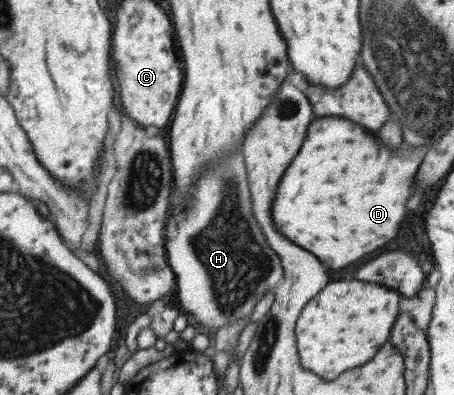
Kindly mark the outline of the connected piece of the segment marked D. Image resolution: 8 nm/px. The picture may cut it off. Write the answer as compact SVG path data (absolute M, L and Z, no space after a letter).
M315 116L307 125L305 141L297 157L291 161L287 173L283 173L281 183L277 185L277 195L271 209L277 229L281 229L281 233L285 233L289 241L301 245L303 249L309 249L309 253L313 253L321 263L333 269L345 267L365 257L397 235L397 229L407 215L405 203L415 189L413 185L417 167L424 160L427 150L425 146L415 148L406 144L405 149L399 147L389 155L389 149L377 143L373 135L375 134L365 131L362 125L345 118Z

